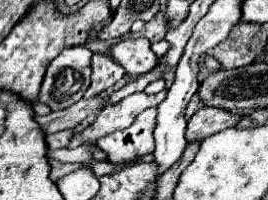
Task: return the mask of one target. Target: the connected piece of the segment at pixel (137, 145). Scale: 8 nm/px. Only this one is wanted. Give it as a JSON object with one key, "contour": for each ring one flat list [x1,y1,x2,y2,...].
{"contour":[[147,108,129,128,99,138,97,146,109,156,113,164,127,164,145,154,151,154,155,150,155,118,157,108]]}

